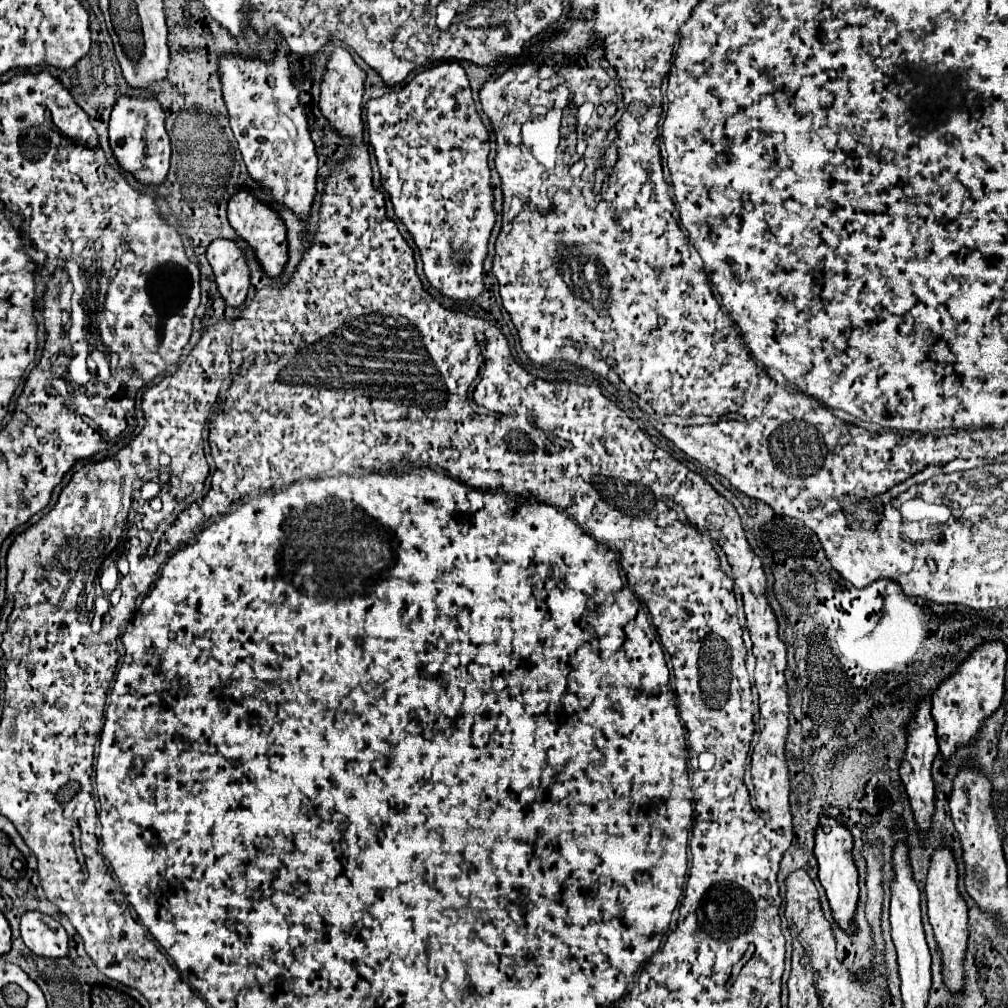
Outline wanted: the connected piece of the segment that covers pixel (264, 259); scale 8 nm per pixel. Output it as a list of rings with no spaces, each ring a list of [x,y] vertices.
[[[241,188],[233,198],[229,200],[229,224],[237,230],[237,234],[257,252],[257,258],[263,266],[263,270],[271,276],[277,276],[285,262],[287,262],[287,238],[285,238],[285,224],[277,216],[277,212],[271,210],[271,206],[263,204],[259,198],[255,198],[247,188]]]

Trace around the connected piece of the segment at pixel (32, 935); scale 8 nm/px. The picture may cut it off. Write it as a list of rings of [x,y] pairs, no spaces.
[[[25,912],[21,916],[21,938],[29,950],[45,958],[61,958],[69,950],[65,928],[41,912]]]

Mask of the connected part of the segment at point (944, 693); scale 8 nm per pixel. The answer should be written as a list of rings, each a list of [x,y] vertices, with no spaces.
[[[985,642],[985,646],[979,646],[961,662],[961,670],[957,674],[951,674],[941,682],[941,686],[933,692],[933,708],[931,714],[937,722],[937,740],[939,750],[945,758],[953,754],[959,746],[967,744],[971,738],[979,734],[981,722],[997,710],[1003,698],[1003,678],[1005,678],[1005,662],[1007,662],[1007,650],[1003,642]]]

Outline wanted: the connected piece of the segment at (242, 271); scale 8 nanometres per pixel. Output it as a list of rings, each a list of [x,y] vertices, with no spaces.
[[[227,238],[213,240],[207,248],[207,260],[215,272],[217,288],[227,306],[243,304],[249,290],[251,272],[245,252],[237,246],[237,242]]]

